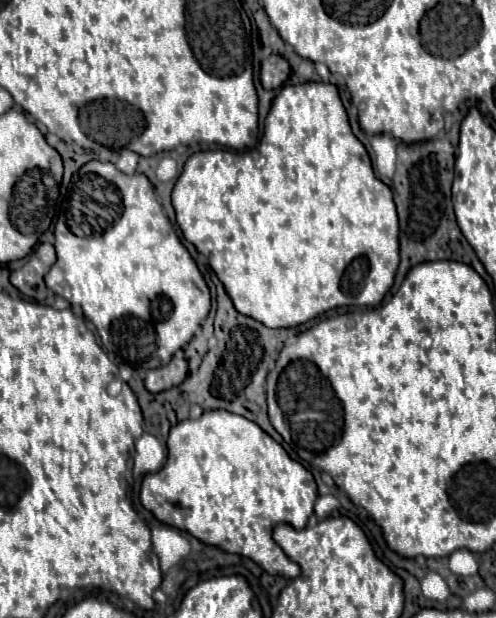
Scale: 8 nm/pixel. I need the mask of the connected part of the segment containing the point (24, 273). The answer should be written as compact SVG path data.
M39 246L39 250L33 252L29 262L11 274L11 284L25 296L29 296L37 302L43 302L47 298L47 288L43 282L43 268L51 266L55 262L53 254L55 254L55 248Z

